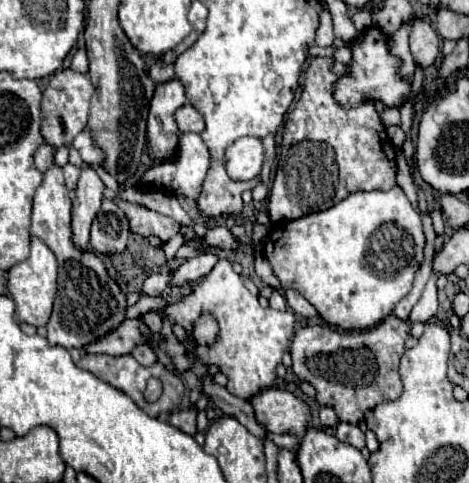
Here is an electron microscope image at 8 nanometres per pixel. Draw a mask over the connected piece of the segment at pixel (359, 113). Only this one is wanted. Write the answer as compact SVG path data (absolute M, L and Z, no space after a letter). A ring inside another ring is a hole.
M315 57L311 61L301 99L287 117L277 173L269 193L269 219L275 225L311 215L313 209L315 213L325 211L357 191L387 191L395 187L395 149L387 137L379 113L375 111L371 101L363 101L355 107L339 105L339 101L335 99L335 81L339 81L339 75L333 73L333 63L333 57Z

